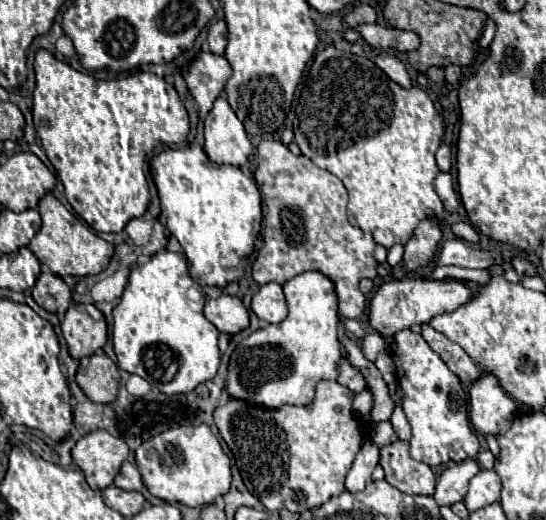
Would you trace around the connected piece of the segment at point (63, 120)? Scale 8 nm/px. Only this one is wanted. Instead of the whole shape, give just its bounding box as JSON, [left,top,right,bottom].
[35,49,189,233]

